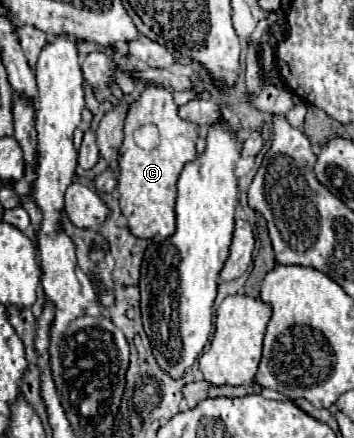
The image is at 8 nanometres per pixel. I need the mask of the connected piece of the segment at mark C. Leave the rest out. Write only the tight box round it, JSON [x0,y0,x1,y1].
[119,86,197,238]

